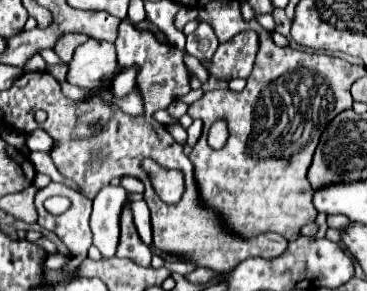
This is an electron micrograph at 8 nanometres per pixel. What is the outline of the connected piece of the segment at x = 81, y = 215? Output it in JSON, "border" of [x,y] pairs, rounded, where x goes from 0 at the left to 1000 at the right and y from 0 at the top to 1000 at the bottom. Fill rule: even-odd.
{"border":[[[139,625],[128,646],[101,653],[95,708],[101,708],[101,729],[106,729],[106,777],[123,784],[123,790],[150,797],[150,804],[166,818],[166,832],[188,852],[188,866],[193,866],[193,893],[188,893],[183,907],[172,907],[172,928],[177,928],[177,935],[199,935],[199,928],[204,928],[204,921],[237,887],[237,859],[243,859],[243,845],[248,845],[248,784],[243,784],[248,687],[237,687],[221,660],[204,660],[204,653],[177,646],[172,632],[150,632],[150,625]],[[139,674],[177,674],[177,680],[188,680],[188,687],[193,687],[188,722],[172,729],[172,735],[161,735],[161,742],[144,742],[139,729],[128,729],[123,708],[117,708],[117,694],[123,694],[128,680],[139,680]]]}

